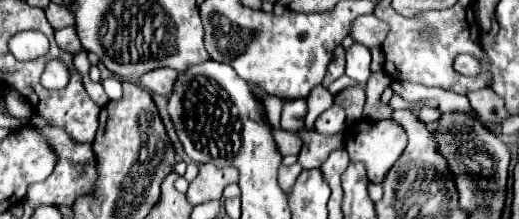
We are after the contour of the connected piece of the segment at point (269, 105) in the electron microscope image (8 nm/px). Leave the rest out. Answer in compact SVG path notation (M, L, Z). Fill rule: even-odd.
M255 90L255 94L257 96L261 96L265 102L265 108L267 108L267 118L269 118L269 122L271 122L271 126L273 128L279 128L281 124L279 124L279 120L281 120L281 108L283 108L283 102L277 98L277 96L267 96L263 90Z

